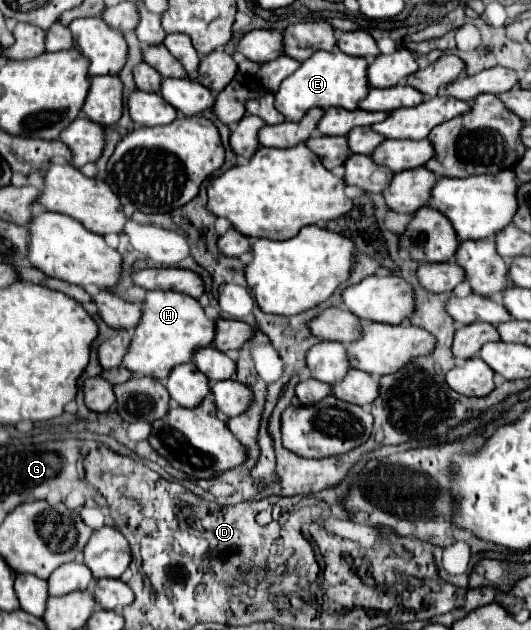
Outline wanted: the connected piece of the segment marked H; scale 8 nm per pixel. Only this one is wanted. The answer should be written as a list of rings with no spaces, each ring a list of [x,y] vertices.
[[[147,292],[143,300],[143,314],[135,326],[133,340],[123,358],[123,366],[135,376],[151,376],[163,380],[169,376],[171,368],[189,362],[197,348],[209,346],[215,338],[215,322],[209,320],[195,298],[179,292]]]

